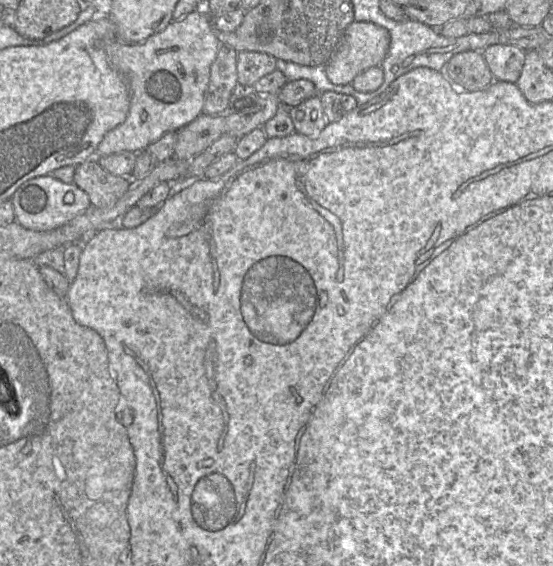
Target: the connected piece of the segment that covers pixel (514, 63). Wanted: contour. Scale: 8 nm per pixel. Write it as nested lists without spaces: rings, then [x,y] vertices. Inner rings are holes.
[[[495,44],[481,52],[495,82],[516,83],[518,81],[526,51],[514,45]]]

